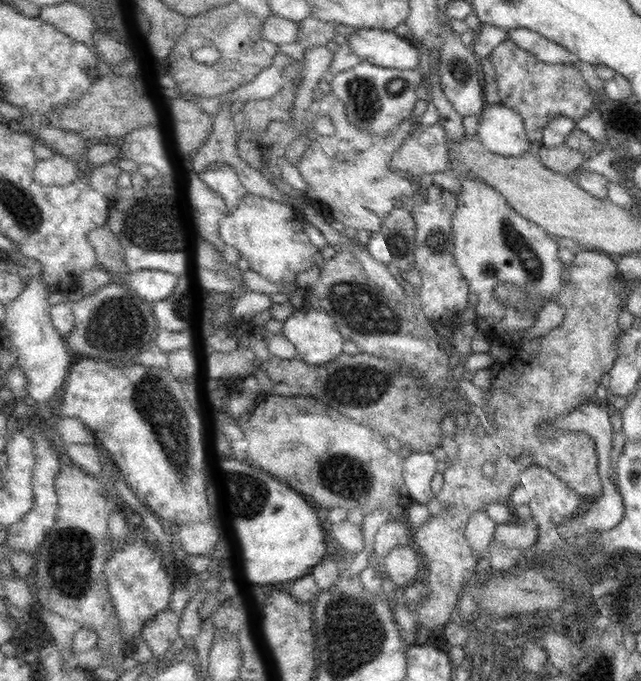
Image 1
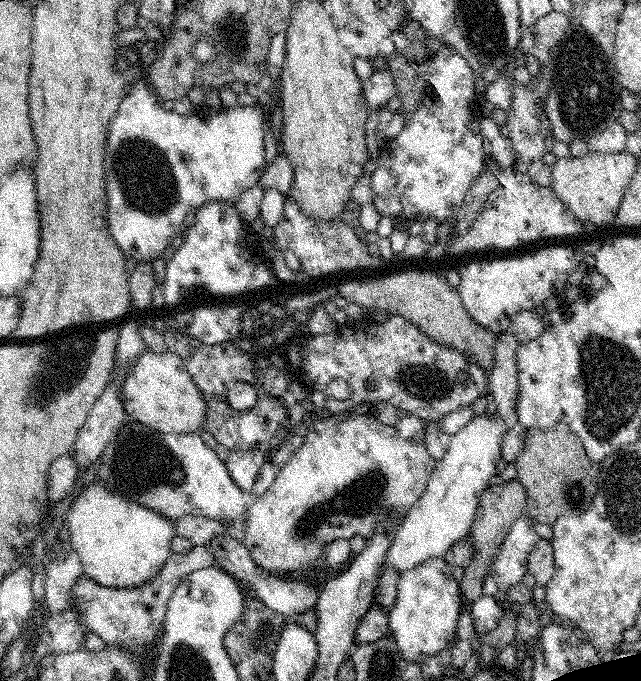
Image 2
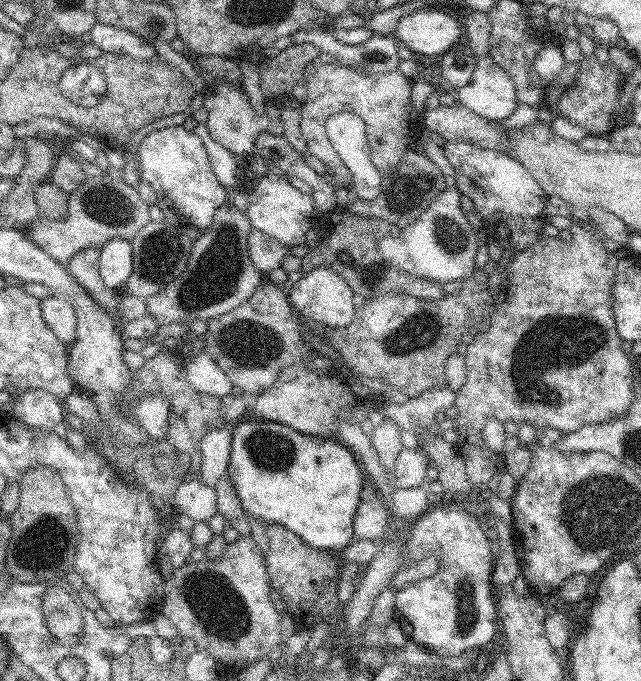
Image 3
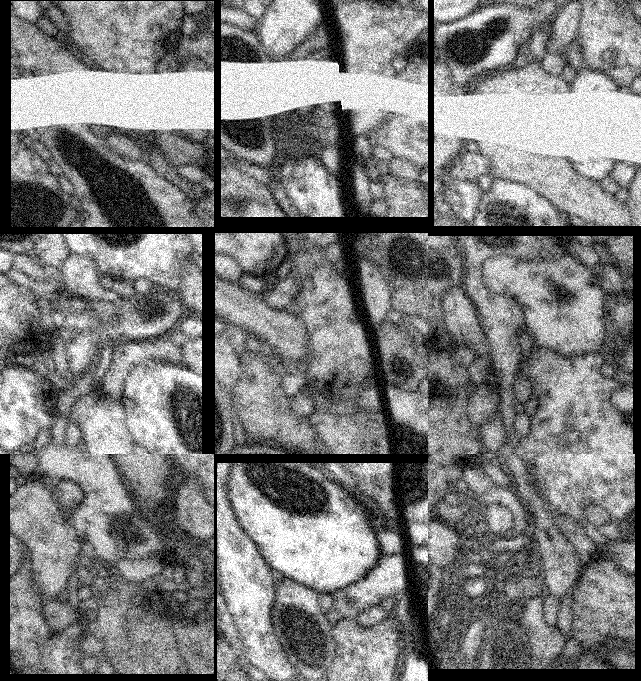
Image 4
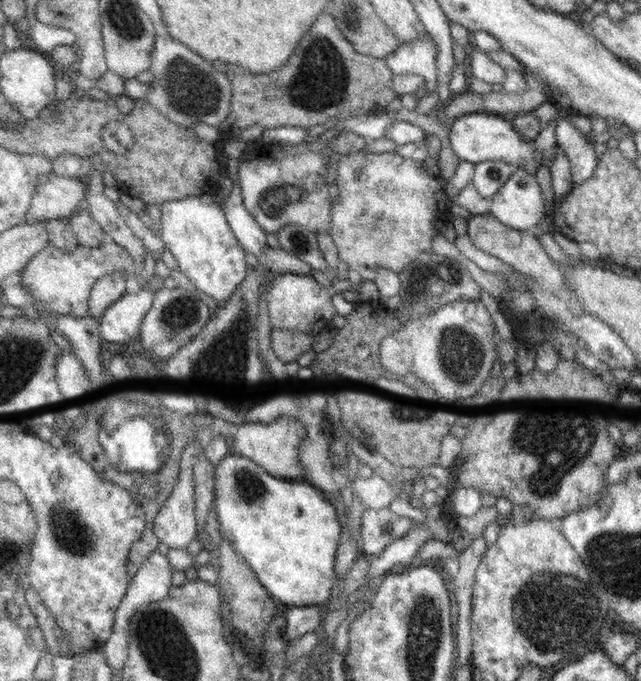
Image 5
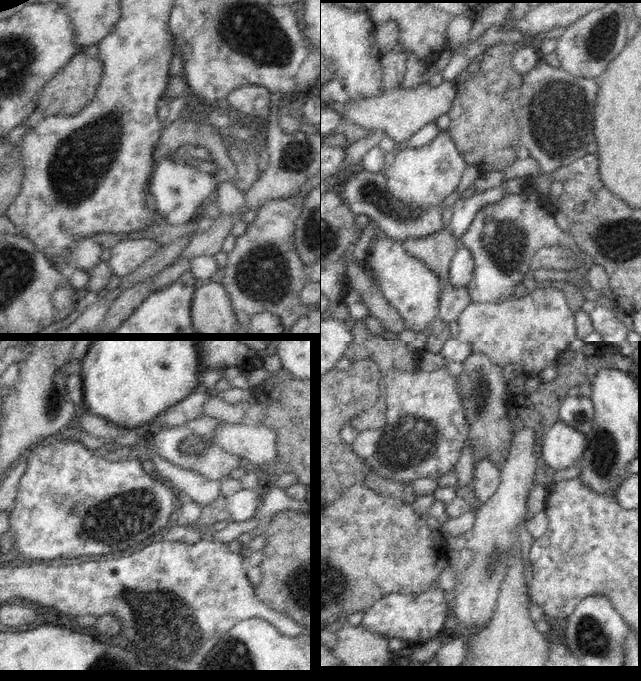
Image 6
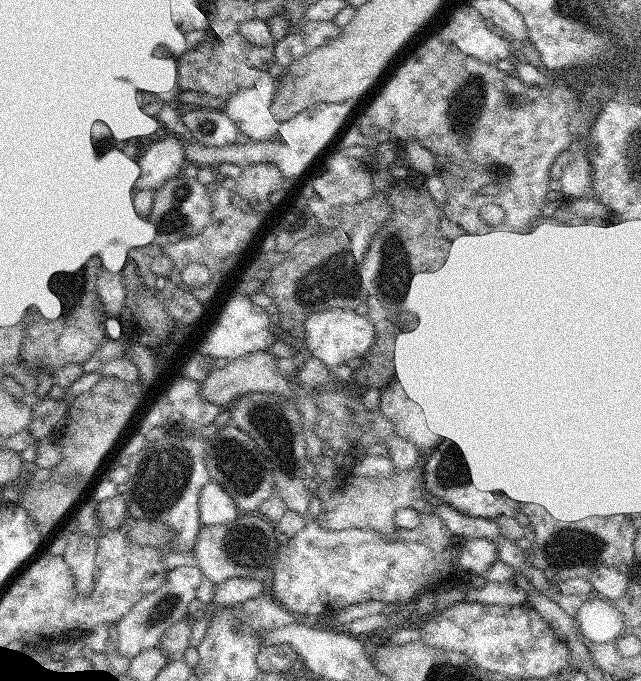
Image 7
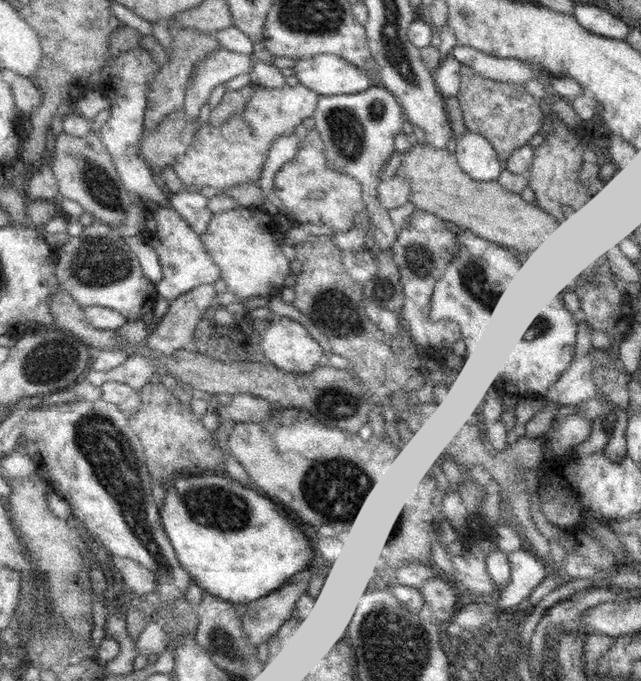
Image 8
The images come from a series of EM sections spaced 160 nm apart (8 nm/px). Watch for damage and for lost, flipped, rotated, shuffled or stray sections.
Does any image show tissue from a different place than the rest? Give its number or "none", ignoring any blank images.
2

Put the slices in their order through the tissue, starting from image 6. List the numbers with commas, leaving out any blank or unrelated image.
6, 5, 3, 7, 1, 8, 4

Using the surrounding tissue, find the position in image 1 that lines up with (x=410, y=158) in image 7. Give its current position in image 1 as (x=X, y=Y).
(x=485, y=336)

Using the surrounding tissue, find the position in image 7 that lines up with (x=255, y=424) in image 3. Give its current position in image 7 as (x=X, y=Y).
(x=436, y=458)

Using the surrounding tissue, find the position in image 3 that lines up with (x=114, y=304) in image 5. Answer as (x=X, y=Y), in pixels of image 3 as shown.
(x=102, y=250)

